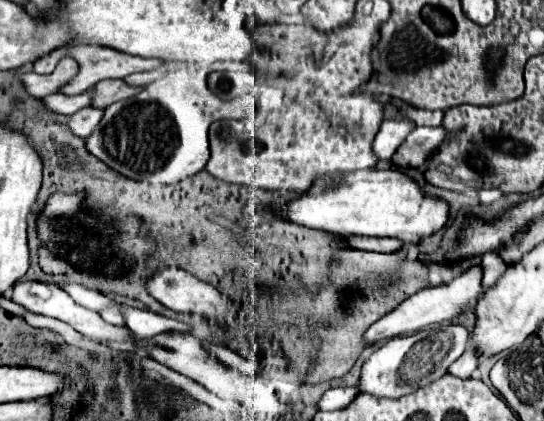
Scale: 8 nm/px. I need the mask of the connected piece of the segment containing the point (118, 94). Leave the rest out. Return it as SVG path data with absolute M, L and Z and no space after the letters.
M100 80L96 86L94 86L94 100L92 100L92 106L96 108L106 108L110 106L112 102L118 102L118 100L124 100L124 98L130 98L134 94L138 94L142 88L132 88L128 86L126 82L122 80Z

